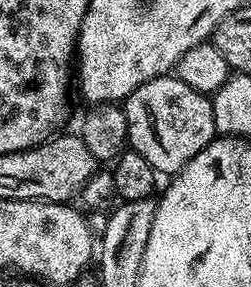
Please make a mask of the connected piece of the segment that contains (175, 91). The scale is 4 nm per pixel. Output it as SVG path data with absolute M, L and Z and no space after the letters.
M169 73L159 75L155 79L149 79L143 85L139 85L139 89L135 89L129 94L128 99L124 100L123 108L126 123L129 126L128 146L132 150L138 151L157 173L180 171L187 165L187 161L191 161L191 157L195 157L195 153L202 151L217 135L212 98L202 94L201 91L191 89L181 79Z

